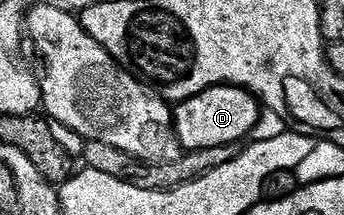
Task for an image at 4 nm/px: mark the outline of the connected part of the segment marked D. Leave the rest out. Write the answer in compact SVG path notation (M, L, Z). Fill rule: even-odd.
M210 87L197 97L189 97L178 104L173 111L173 119L177 124L177 134L184 152L213 149L214 147L230 147L244 142L243 138L259 123L261 104L250 91L243 87Z

